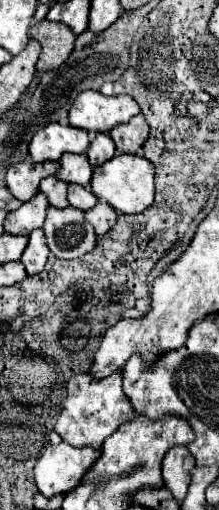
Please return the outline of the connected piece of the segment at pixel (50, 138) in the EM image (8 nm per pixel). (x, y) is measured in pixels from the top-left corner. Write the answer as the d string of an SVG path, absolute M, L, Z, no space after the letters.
M49 123L45 129L35 133L29 143L31 159L55 159L63 153L85 153L89 147L89 135L83 129Z

